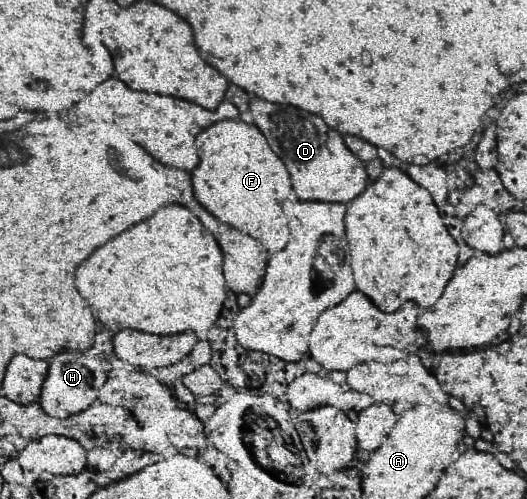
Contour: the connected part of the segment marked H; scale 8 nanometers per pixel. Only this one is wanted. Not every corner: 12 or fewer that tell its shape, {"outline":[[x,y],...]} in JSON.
{"outline":[[73,350],[49,360],[39,402],[53,418],[97,400],[99,360]]}

